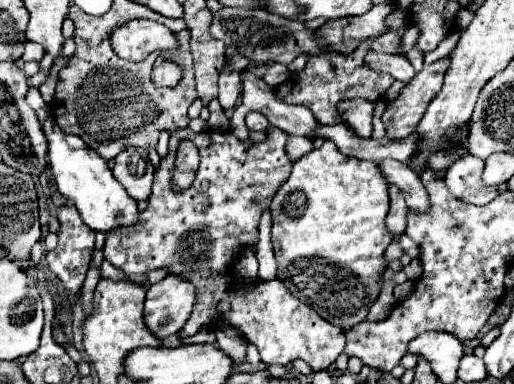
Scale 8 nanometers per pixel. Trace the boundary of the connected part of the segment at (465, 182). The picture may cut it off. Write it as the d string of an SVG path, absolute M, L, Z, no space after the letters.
M463 155L445 171L445 183L451 195L463 203L485 205L497 197L497 187L485 187L481 183L483 161L473 155Z

